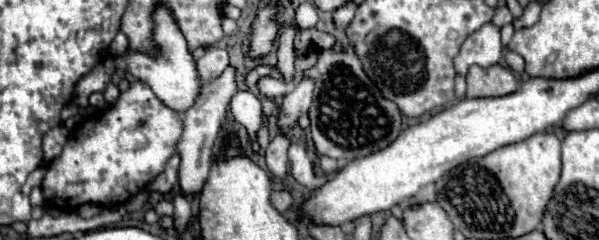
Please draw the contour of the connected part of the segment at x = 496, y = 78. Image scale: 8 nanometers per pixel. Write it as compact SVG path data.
M492 65L488 69L470 67L466 97L504 97L518 91L518 81L514 73L504 65Z

